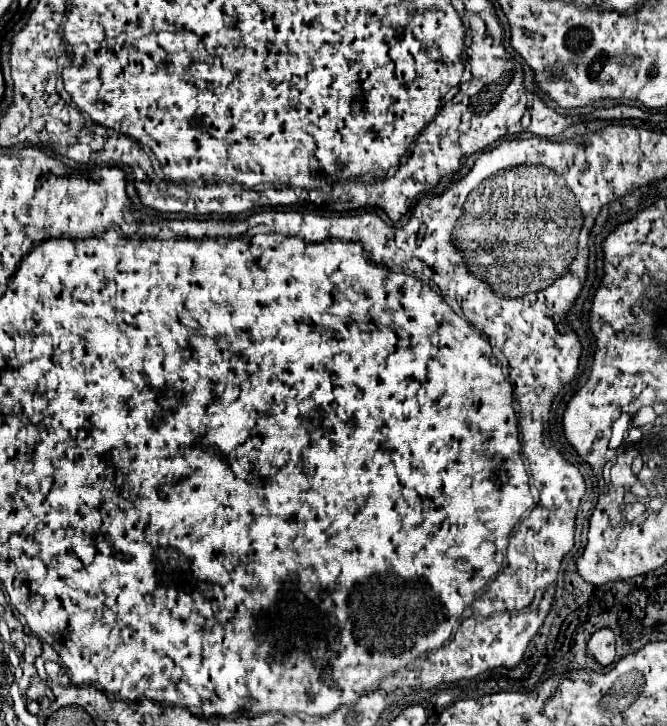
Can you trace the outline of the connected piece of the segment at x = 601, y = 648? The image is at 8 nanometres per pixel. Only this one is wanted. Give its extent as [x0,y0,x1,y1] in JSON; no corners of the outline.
[588,629,616,667]

